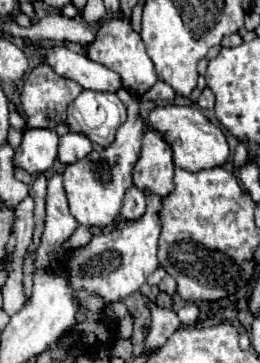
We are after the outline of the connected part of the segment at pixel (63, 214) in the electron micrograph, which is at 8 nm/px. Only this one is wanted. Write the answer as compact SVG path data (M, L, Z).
M61 174L49 178L45 198L45 230L35 250L35 268L43 268L49 262L49 254L59 250L61 244L77 230L77 220L71 216Z

